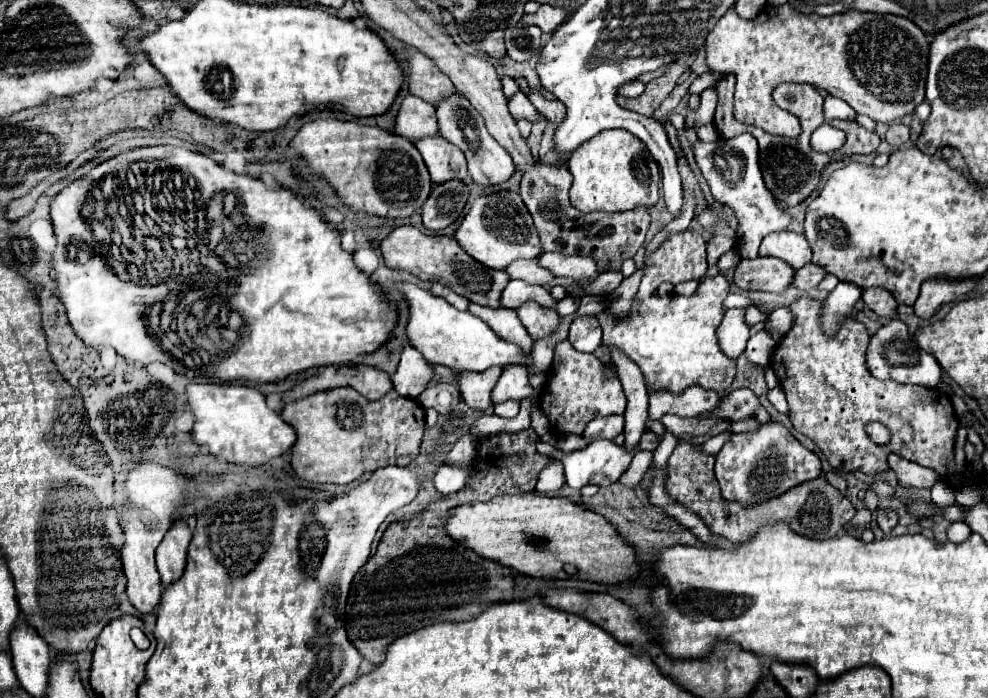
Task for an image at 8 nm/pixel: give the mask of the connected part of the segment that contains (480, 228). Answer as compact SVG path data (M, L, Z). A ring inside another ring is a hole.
M499 190L479 196L457 228L455 240L469 256L495 270L505 270L509 262L517 258L537 258L543 252L529 210L525 208L521 196L511 190Z

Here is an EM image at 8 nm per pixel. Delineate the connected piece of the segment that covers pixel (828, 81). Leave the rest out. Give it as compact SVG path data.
M767 4L753 20L745 20L741 18L735 10L729 10L717 24L715 28L709 32L707 42L705 42L705 54L707 54L707 66L711 72L715 74L735 74L737 84L735 84L735 98L733 98L733 116L735 120L743 122L743 124L753 124L769 134L775 136L785 136L785 138L797 138L801 132L801 126L797 124L797 116L793 116L791 112L785 112L781 108L777 108L777 104L773 104L773 96L771 92L785 82L807 82L813 84L815 88L823 88L833 96L843 98L845 102L851 104L851 108L855 108L857 114L865 114L869 118L873 118L875 122L895 122L907 114L911 114L923 100L925 100L925 78L927 78L927 50L929 50L929 38L925 36L925 32L921 32L921 28L917 28L917 24L913 24L911 20L903 18L903 16L895 16L895 14L863 14L863 12L855 12L855 10L847 10L843 14L835 14L835 16L819 16L819 14L799 14L795 12L789 4L781 4L781 6L773 6Z

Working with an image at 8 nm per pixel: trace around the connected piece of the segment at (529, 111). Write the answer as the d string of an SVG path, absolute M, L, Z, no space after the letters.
M517 92L513 100L509 100L509 112L515 120L529 120L531 124L537 124L543 118L523 92Z

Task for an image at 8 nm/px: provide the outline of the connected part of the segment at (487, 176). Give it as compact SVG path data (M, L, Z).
M455 92L455 94L449 94L447 98L441 98L439 104L435 106L435 114L437 114L437 124L439 124L439 136L449 140L451 144L455 144L465 154L467 166L469 166L469 176L477 184L483 184L483 186L501 184L515 172L515 164L513 164L509 152L503 146L499 146L497 140L489 134L481 112L477 112L469 104L469 100L465 100L465 96Z

